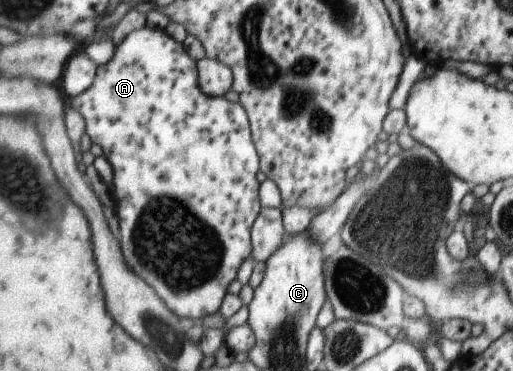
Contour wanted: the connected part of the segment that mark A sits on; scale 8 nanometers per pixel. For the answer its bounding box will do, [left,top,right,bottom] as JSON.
[72,25,261,322]

